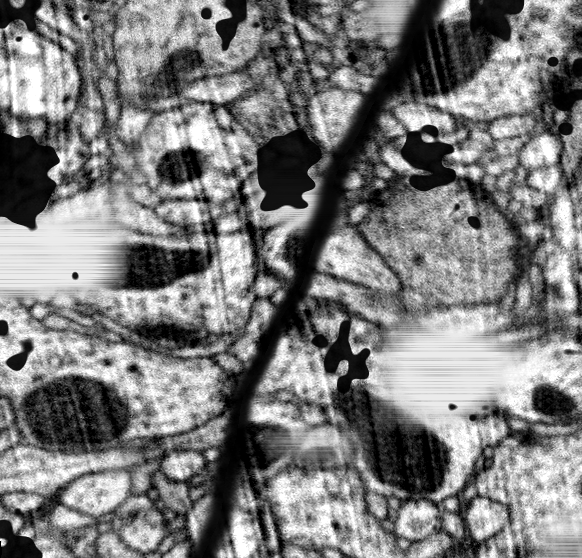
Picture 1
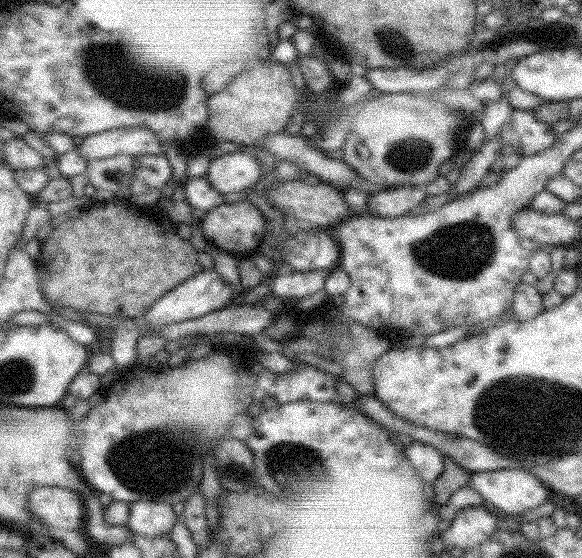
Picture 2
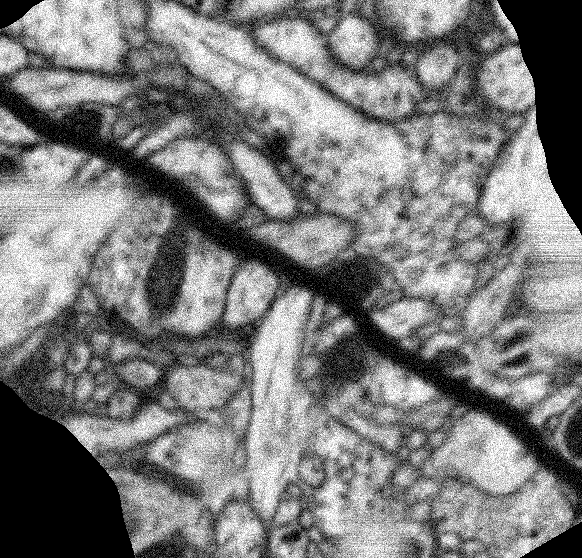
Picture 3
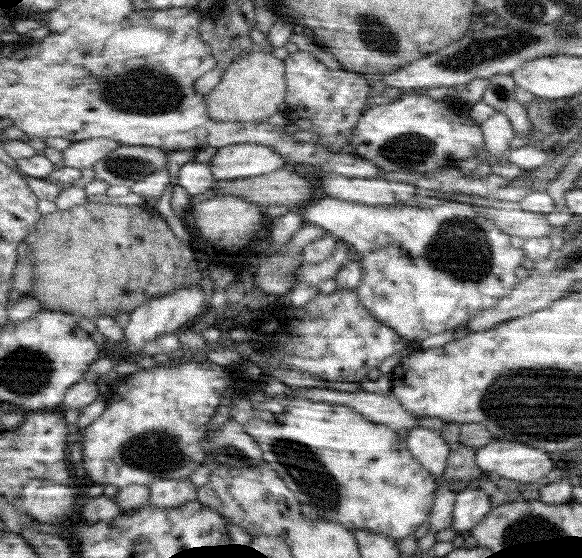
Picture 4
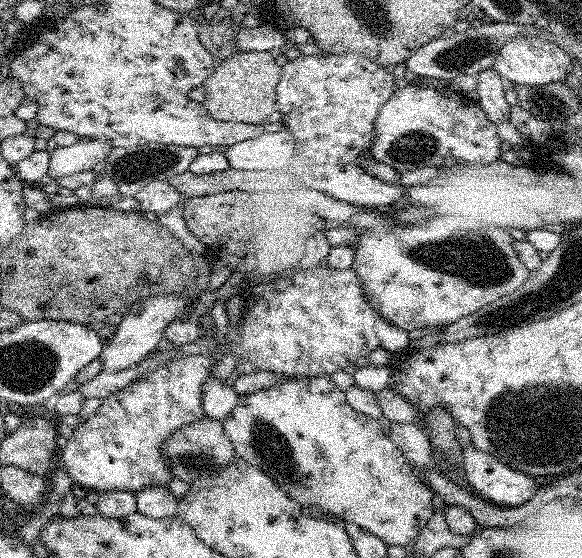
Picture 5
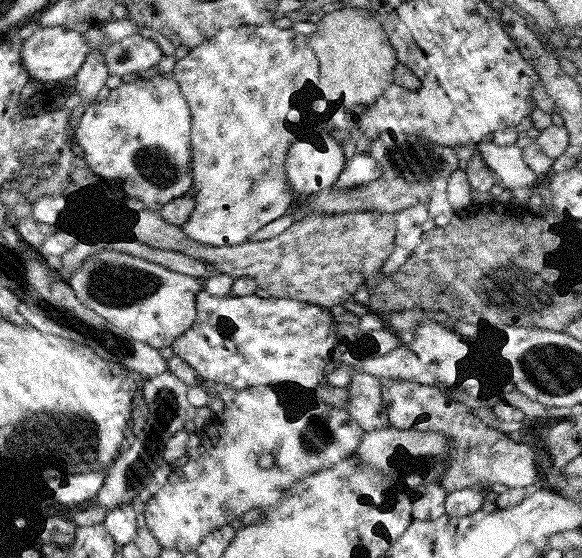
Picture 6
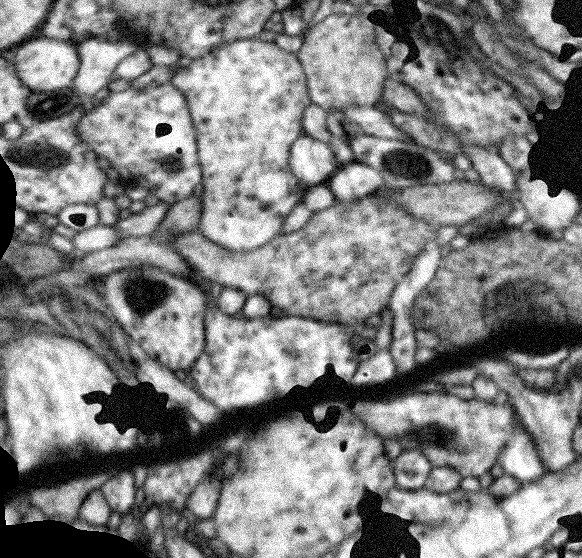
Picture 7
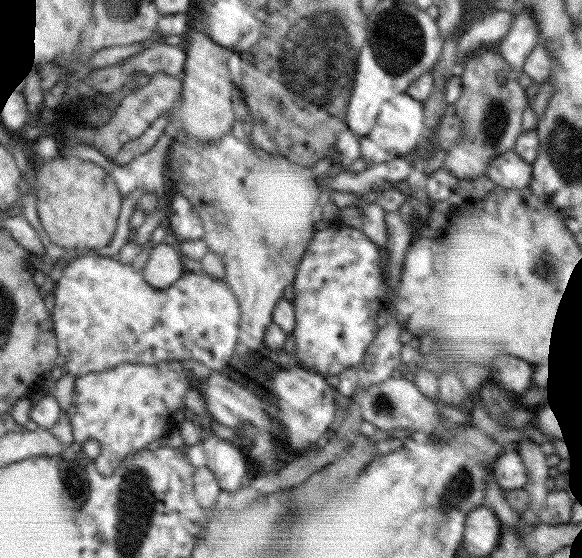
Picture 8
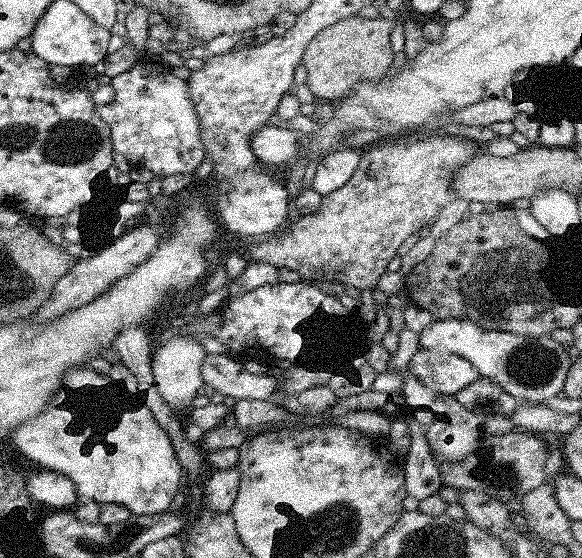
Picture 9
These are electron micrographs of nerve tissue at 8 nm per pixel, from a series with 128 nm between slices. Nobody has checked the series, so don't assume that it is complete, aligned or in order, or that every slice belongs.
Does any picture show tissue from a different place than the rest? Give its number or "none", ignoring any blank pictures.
3

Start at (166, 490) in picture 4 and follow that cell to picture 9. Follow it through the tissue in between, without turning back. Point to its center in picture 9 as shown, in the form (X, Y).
(422, 477)

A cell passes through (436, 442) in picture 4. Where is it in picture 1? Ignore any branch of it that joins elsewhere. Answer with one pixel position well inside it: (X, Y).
(179, 466)

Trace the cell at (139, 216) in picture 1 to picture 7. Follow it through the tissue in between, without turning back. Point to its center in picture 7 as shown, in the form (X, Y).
(99, 59)

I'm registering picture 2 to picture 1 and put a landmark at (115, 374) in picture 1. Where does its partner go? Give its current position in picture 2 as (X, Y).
(484, 369)

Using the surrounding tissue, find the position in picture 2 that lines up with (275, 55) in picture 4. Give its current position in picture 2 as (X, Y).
(277, 53)

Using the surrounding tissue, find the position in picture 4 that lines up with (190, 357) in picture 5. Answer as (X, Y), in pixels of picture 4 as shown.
(192, 366)

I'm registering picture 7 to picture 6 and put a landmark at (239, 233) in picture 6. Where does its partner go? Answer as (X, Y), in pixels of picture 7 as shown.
(252, 230)

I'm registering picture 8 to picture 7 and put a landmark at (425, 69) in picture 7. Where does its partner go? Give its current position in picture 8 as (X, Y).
(91, 124)

